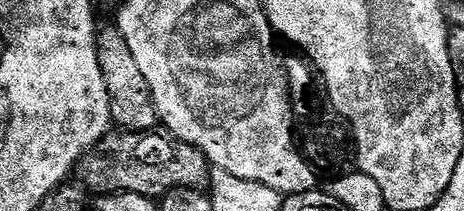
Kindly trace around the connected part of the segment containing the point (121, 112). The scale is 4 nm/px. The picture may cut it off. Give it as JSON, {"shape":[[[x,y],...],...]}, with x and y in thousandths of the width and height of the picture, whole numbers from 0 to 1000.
{"shape":[[[252,114],[211,142],[211,275],[216,336],[224,355],[224,412],[233,431],[239,578],[256,616],[276,630],[321,630],[343,588],[341,531],[319,412],[319,374],[302,341],[302,318],[284,261],[267,166],[254,142]]]}

